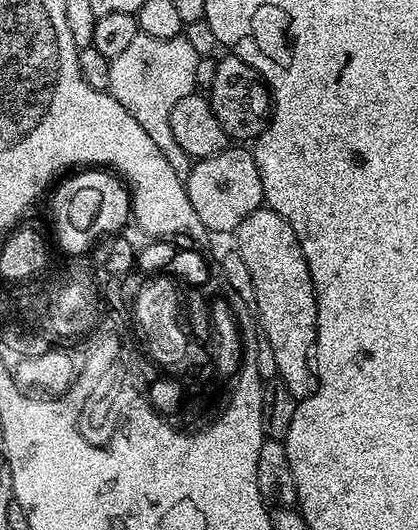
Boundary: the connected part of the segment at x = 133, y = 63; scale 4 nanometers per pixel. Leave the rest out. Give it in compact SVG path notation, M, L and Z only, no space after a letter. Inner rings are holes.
M137 35L134 43L130 43L126 51L122 51L122 55L111 58L107 92L118 99L118 103L122 103L122 107L126 107L130 115L134 115L134 120L142 126L142 131L146 131L146 135L150 135L150 139L158 143L162 155L166 155L166 160L170 162L170 167L174 167L174 171L183 178L187 178L194 161L186 155L186 151L182 151L182 147L178 147L170 131L170 111L174 111L178 99L197 92L196 72L200 58L200 54L194 51L194 47L190 47L183 35L169 41Z

